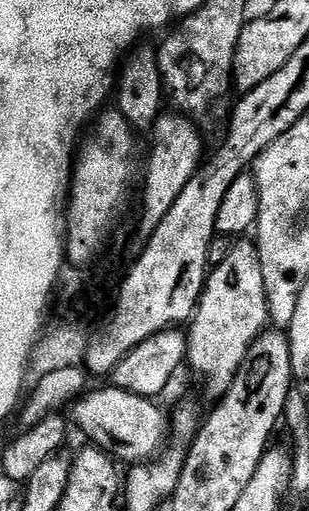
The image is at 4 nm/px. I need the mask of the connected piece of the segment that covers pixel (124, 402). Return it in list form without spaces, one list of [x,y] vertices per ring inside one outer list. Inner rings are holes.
[[[108,387],[108,389],[94,389],[83,392],[77,400],[73,402],[74,421],[78,424],[78,429],[86,437],[91,437],[93,444],[98,447],[111,447],[115,458],[126,459],[129,463],[142,463],[153,458],[155,454],[163,448],[162,440],[168,437],[168,417],[162,414],[162,409],[149,397],[142,397],[140,394],[130,393],[124,389]]]

